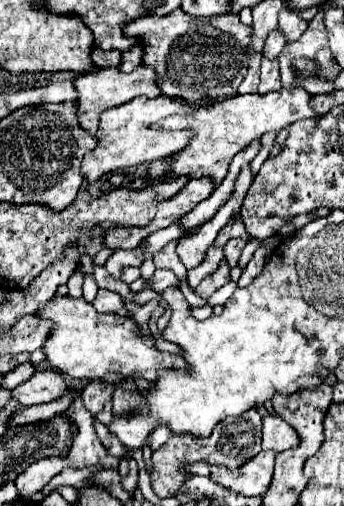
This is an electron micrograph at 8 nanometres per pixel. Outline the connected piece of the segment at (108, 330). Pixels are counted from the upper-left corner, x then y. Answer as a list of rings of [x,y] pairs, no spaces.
[[[54,294],[54,298],[46,306],[38,308],[36,314],[40,318],[46,318],[46,320],[54,322],[54,326],[50,330],[50,338],[46,338],[46,342],[42,346],[42,350],[46,354],[46,362],[54,370],[64,372],[68,376],[88,378],[88,380],[106,380],[110,384],[122,380],[122,376],[124,378],[140,376],[140,378],[146,378],[148,382],[154,382],[158,370],[162,370],[162,368],[182,368],[184,366],[184,360],[180,356],[158,352],[154,348],[154,338],[148,338],[148,336],[140,334],[140,328],[136,326],[136,322],[132,318],[116,316],[116,314],[100,314],[84,298],[70,298],[70,296]]]

